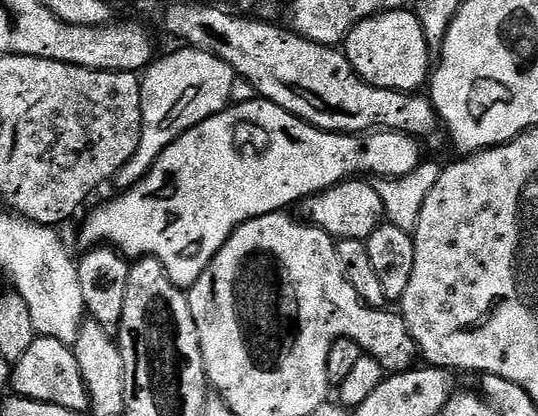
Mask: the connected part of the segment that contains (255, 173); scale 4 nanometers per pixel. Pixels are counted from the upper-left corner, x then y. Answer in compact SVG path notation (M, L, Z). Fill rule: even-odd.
M251 97L248 103L237 103L228 105L221 113L217 113L213 117L201 121L196 127L185 132L177 141L170 143L161 153L161 157L157 157L157 161L152 165L149 173L140 183L134 183L133 186L119 193L116 199L111 199L108 203L101 204L84 221L83 228L79 231L79 239L84 243L82 246L87 249L94 249L104 245L114 247L120 255L131 261L148 257L161 261L161 265L165 265L165 269L172 281L179 287L189 289L198 281L201 273L205 273L209 261L213 261L213 257L221 249L221 245L225 245L227 238L242 223L247 223L257 217L273 215L282 212L284 209L291 209L294 203L295 206L302 204L303 200L311 195L319 195L322 191L327 191L331 187L335 187L338 183L342 183L355 176L390 177L396 179L405 173L413 173L413 169L417 169L419 164L424 162L425 159L422 149L419 148L420 140L414 135L406 135L400 131L381 131L378 129L372 130L370 133L360 133L358 135L340 135L333 131L323 131L311 123L306 123L304 119L297 118L293 113L281 109L276 103L271 103L262 97Z

